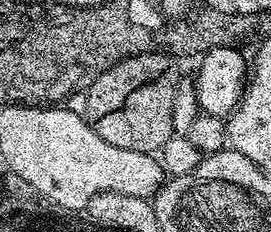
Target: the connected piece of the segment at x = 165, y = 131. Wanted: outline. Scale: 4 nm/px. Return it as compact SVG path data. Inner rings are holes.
M140 54L128 56L117 63L112 64L100 78L107 80L127 80L127 78L139 78L139 82L133 82L133 86L123 86L123 82L103 82L98 79L88 89L87 102L99 102L103 108L113 104L113 108L103 116L101 122L97 122L93 129L103 142L111 142L111 146L119 146L123 150L135 150L136 152L156 153L164 148L165 143L174 135L172 126L172 106L176 102L179 74L174 57L169 54ZM143 74L151 74L147 84L141 84Z

